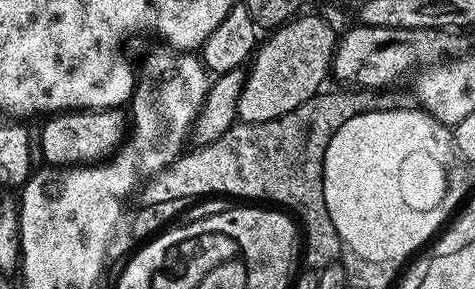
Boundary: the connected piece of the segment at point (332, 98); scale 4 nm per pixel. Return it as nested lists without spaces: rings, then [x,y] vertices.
[[[354,89],[358,91],[330,91],[319,93],[304,101],[304,105],[296,105],[292,113],[284,113],[284,117],[276,117],[263,123],[235,122],[234,126],[216,141],[195,146],[195,151],[188,155],[179,154],[171,158],[162,170],[149,176],[141,184],[142,192],[138,195],[138,203],[143,207],[161,205],[164,201],[185,199],[193,201],[197,195],[239,195],[242,201],[265,201],[285,209],[296,220],[300,228],[300,239],[306,242],[306,263],[310,269],[329,267],[339,258],[342,239],[336,233],[336,225],[332,225],[332,217],[328,217],[328,205],[324,205],[324,157],[332,137],[353,115],[363,115],[369,111],[380,111],[383,108],[394,109],[399,106],[394,95],[376,94],[370,89]]]

